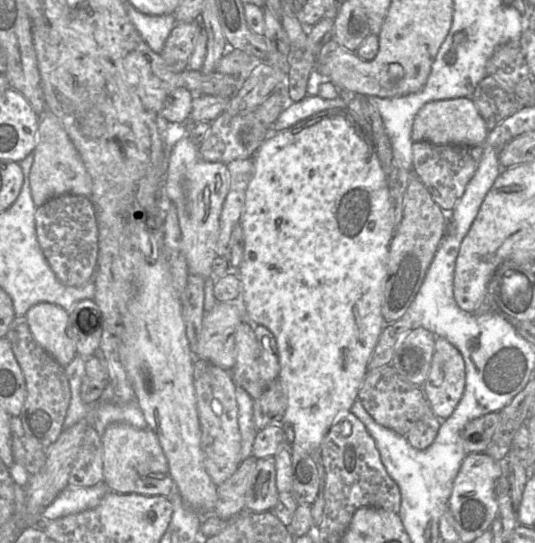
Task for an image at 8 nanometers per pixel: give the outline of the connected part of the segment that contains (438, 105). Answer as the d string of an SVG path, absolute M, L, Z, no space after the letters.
M471 98L437 100L426 103L417 113L412 127L413 142L476 146L482 144L489 130Z

